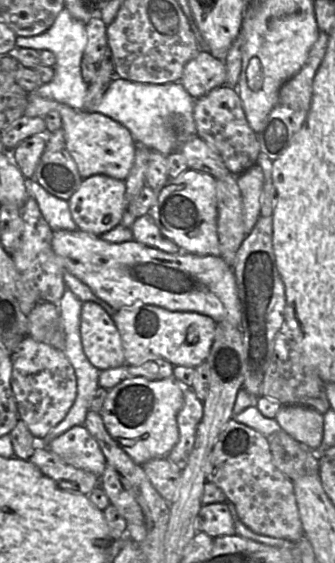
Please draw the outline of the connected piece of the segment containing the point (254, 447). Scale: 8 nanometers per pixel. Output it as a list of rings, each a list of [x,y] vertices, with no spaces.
[[[231,418],[214,443],[207,459],[205,474],[207,482],[215,484],[224,492],[235,505],[240,521],[254,533],[281,538],[293,544],[303,537],[293,482],[274,465],[267,438],[257,430]]]

